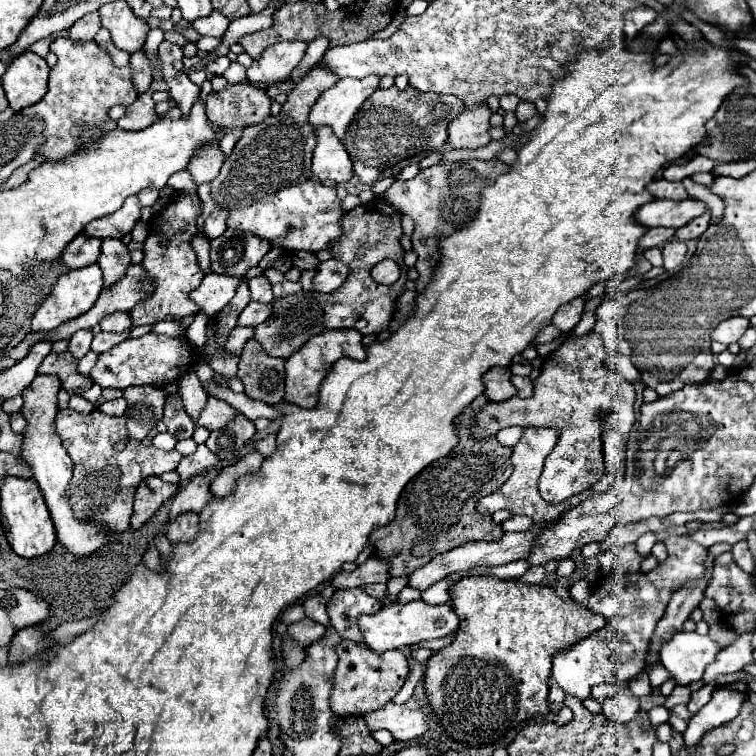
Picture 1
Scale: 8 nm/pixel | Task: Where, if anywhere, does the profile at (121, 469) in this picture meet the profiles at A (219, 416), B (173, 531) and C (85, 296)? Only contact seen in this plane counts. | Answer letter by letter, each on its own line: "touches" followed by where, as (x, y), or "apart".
A: apart
B: apart
C: apart

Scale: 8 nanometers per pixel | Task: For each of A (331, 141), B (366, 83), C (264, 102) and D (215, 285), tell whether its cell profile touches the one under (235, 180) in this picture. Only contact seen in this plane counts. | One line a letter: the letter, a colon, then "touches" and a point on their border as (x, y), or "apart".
A: touches (312, 154)
B: touches (314, 104)
C: touches (254, 123)
D: apart

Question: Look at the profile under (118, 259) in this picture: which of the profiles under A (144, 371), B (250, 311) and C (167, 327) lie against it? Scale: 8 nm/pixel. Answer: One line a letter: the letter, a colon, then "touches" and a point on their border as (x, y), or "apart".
A: apart
B: apart
C: apart

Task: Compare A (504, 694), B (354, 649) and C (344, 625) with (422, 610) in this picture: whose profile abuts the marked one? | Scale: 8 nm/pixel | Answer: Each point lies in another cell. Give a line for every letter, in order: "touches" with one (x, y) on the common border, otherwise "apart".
A: touches (458, 616)
B: touches (379, 652)
C: touches (361, 616)

